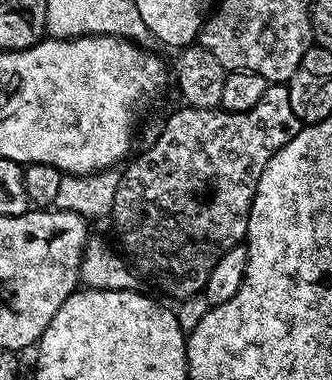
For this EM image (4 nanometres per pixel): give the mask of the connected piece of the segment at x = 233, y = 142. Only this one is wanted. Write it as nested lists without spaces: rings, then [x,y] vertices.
[[[271,85],[265,90],[263,97],[259,97],[259,105],[255,105],[255,109],[247,109],[243,113],[231,113],[230,111],[222,111],[220,109],[195,109],[194,107],[182,106],[180,108],[181,111],[175,112],[162,125],[161,132],[157,135],[157,140],[138,159],[130,158],[128,160],[128,163],[130,162],[129,168],[126,171],[122,170],[120,172],[121,180],[115,189],[115,205],[111,212],[113,227],[117,230],[118,240],[116,239],[116,242],[119,244],[119,247],[119,242],[121,242],[122,248],[120,247],[120,250],[134,264],[141,263],[144,259],[149,262],[142,265],[142,272],[140,271],[140,274],[142,276],[144,276],[143,274],[150,275],[173,298],[173,301],[180,301],[192,295],[202,294],[207,285],[207,277],[211,277],[211,269],[215,269],[215,265],[219,265],[219,257],[223,257],[223,253],[227,253],[231,249],[242,246],[245,234],[247,233],[247,221],[251,213],[251,205],[253,204],[253,198],[259,185],[259,177],[263,177],[263,169],[267,169],[267,161],[271,161],[271,157],[275,157],[275,153],[279,153],[279,149],[283,149],[283,145],[287,145],[287,141],[295,138],[301,132],[303,126],[299,117],[291,109],[291,100],[288,93],[288,86]]]

